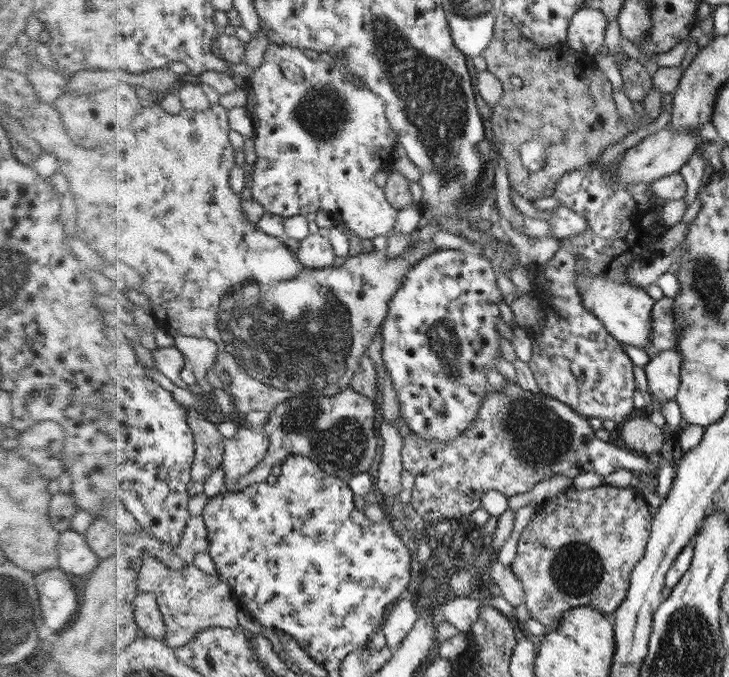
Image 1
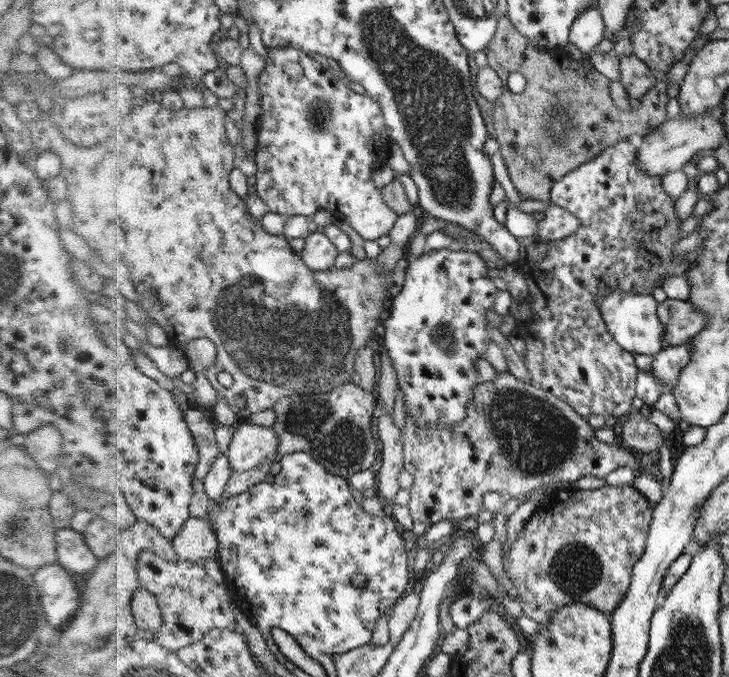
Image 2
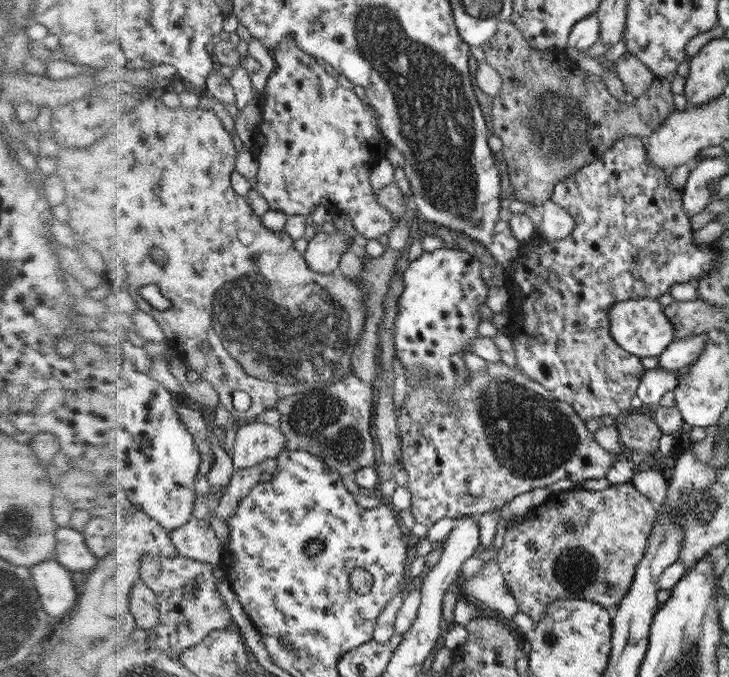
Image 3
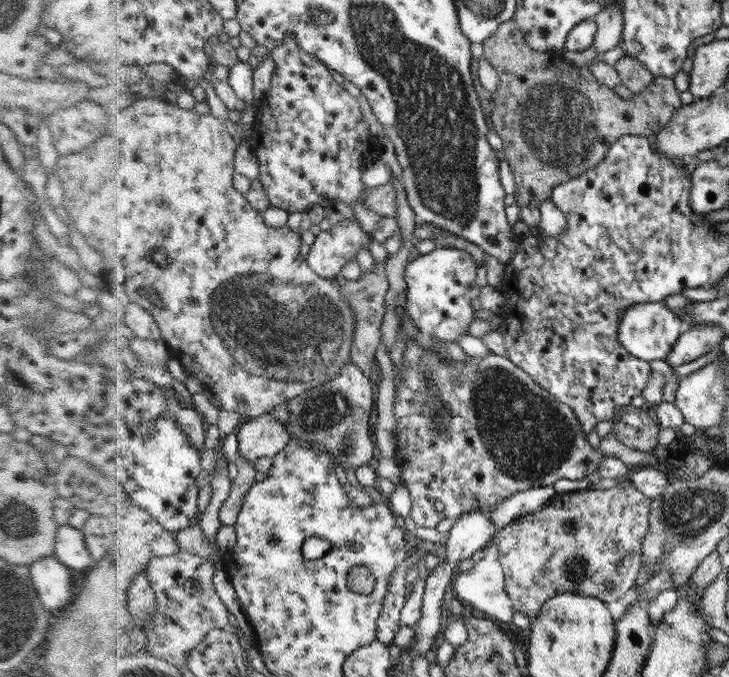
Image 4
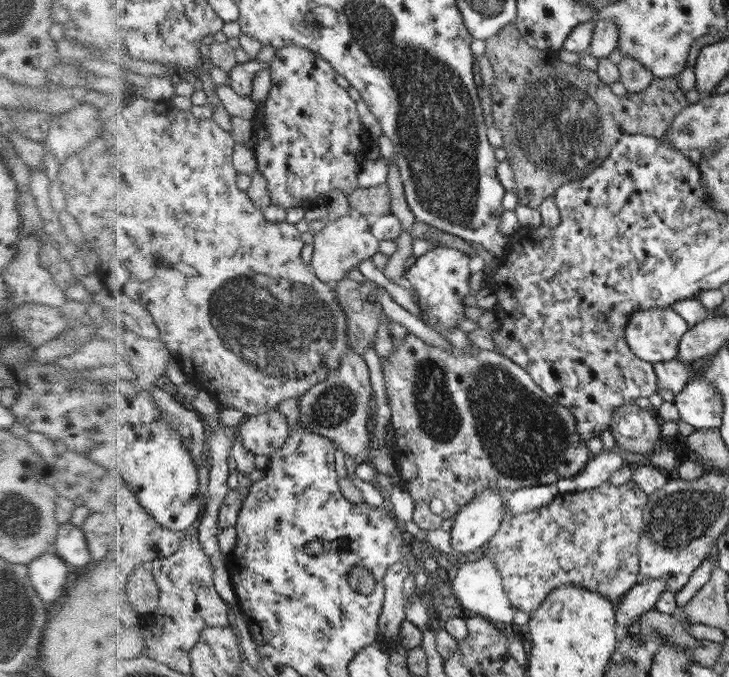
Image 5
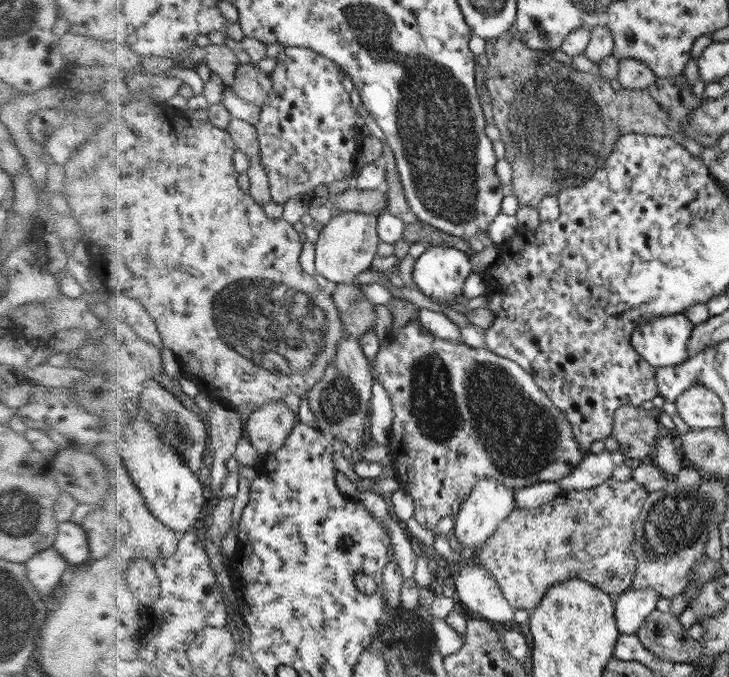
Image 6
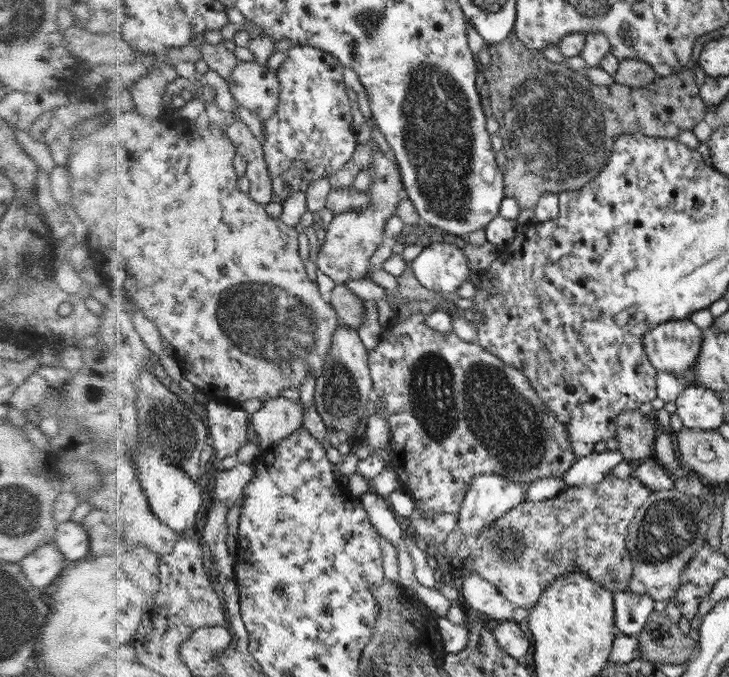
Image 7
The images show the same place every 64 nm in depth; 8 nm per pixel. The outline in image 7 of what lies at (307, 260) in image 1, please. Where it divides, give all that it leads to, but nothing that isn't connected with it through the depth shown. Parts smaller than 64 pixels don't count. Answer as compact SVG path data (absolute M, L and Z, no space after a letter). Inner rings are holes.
M378 147L373 150L373 161L369 162L368 167L375 174L375 180L368 189L371 204L366 208L343 213L341 216L336 215L332 225L326 230L325 243L321 246L321 251L317 256L319 268L341 285L349 280L365 278L370 269L371 258L374 256L375 250L387 242L384 234L385 222L394 214L396 204L402 199L400 192L405 189L398 161L388 159Z

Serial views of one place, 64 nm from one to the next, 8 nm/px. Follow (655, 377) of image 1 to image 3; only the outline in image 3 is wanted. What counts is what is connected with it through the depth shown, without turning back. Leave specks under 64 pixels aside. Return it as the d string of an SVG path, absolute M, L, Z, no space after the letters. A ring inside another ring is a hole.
M706 332L675 339L657 358L659 368L668 372L684 370L700 356L706 341Z

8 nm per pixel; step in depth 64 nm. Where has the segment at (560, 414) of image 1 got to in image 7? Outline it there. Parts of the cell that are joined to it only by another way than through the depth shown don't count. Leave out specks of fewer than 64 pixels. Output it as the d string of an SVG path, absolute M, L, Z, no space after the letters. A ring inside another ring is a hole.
M413 313L408 317L395 315L384 327L382 339L378 346L369 352L371 377L375 379L376 396L384 400L386 411L384 416L388 420L391 433L391 441L388 449L392 456L392 464L396 468L396 476L402 486L408 491L409 495L415 500L415 507L421 512L421 518L434 520L438 514L457 514L462 508L462 501L470 488L471 482L475 477L484 474L502 475L510 478L514 482L531 483L540 478L560 478L576 462L575 451L572 450L571 440L567 438L568 430L562 422L552 414L550 407L538 400L538 394L534 392L532 384L528 384L526 375L521 373L515 366L500 360L478 343L470 343L461 339L453 331L449 335L444 335L434 329L430 329L424 321L426 315Z

